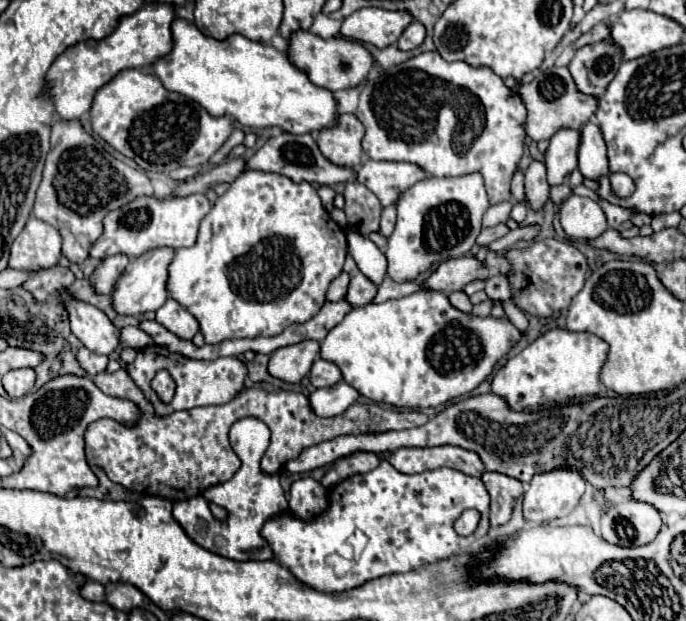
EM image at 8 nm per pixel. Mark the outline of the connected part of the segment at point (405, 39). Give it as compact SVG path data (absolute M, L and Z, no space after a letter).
M413 21L399 37L397 47L401 51L411 51L411 49L417 49L423 43L423 39L425 39L425 27L419 21Z

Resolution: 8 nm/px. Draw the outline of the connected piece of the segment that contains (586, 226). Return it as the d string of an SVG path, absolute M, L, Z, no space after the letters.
M571 195L561 205L561 225L569 237L595 239L607 229L607 219L597 201L589 197Z

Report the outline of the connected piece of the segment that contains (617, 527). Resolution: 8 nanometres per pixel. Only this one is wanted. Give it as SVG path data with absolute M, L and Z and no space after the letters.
M627 499L613 505L601 517L601 537L619 547L649 545L661 531L661 515L655 507Z

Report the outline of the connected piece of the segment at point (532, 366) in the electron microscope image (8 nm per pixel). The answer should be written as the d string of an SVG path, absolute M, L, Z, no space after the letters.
M553 329L531 343L523 353L509 359L493 379L493 393L505 397L511 409L539 409L549 401L559 405L569 401L585 401L599 395L599 371L607 357L607 343L589 333L571 333Z

